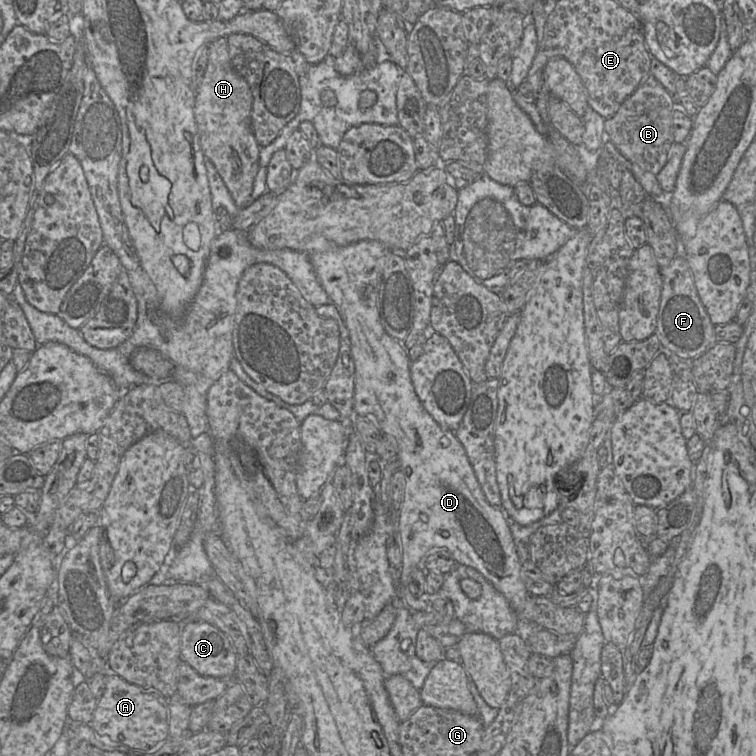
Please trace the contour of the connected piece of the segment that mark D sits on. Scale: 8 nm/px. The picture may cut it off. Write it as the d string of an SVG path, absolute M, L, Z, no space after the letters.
M367 239L367 240L361 240L349 244L347 246L337 246L335 244L332 244L331 247L326 251L320 251L320 252L309 251L306 253L308 253L309 255L310 262L313 266L313 269L315 271L315 274L320 284L326 291L331 302L335 304L336 307L338 308L345 322L345 325L349 331L349 337L351 343L350 349L355 365L355 389L354 389L354 405L353 405L354 412L355 414L366 415L371 417L375 421L375 423L377 424L377 426L379 427L379 429L383 434L388 434L393 436L397 442L397 447L398 447L397 458L399 460L399 469L403 472L405 476L405 489L403 494L403 501L399 509L399 532L400 532L400 539L402 544L402 563L400 568L396 569L394 572L394 583L397 585L397 589L399 585L407 585L408 579L412 571L416 567L421 565L421 560L424 558L424 556L427 553L433 551L434 549L446 549L452 554L457 564L474 568L475 570L480 572L494 586L494 588L497 591L503 594L503 596L509 602L511 608L515 611L519 621L533 622L533 621L528 621L525 618L526 601L528 599L528 596L531 594L527 591L521 579L522 563L518 558L515 543L510 531L508 517L506 516L502 508L495 507L487 501L485 495L482 492L480 484L475 476L472 465L470 464L469 459L466 455L465 449L463 448L462 444L455 436L455 433L451 430L441 428L439 424L436 423L436 421L432 418L432 416L425 410L425 408L421 404L419 398L417 397L414 391L414 387L411 382L411 375L410 375L411 361L408 358L407 349L404 347L402 342L397 341L393 339L391 336L389 336L381 324L380 315L378 311L378 292L379 292L379 285L382 278L382 271L385 264L385 258L390 251L391 250L381 242Z

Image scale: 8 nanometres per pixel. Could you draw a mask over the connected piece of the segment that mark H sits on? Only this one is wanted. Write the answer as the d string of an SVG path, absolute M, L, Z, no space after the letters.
M221 37L209 45L209 57L203 80L196 91L194 115L200 147L229 190L238 208L251 201L253 184L259 170L260 146L251 127L253 97L245 79L233 68L227 38Z

